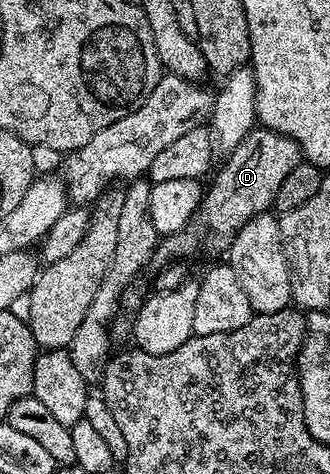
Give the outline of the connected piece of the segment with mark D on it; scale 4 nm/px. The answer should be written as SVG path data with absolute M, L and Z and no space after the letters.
M264 128L250 130L226 158L229 159L222 164L217 179L204 191L199 214L202 224L209 229L210 240L221 247L236 236L249 218L266 213L276 203L283 180L303 160L295 140Z

